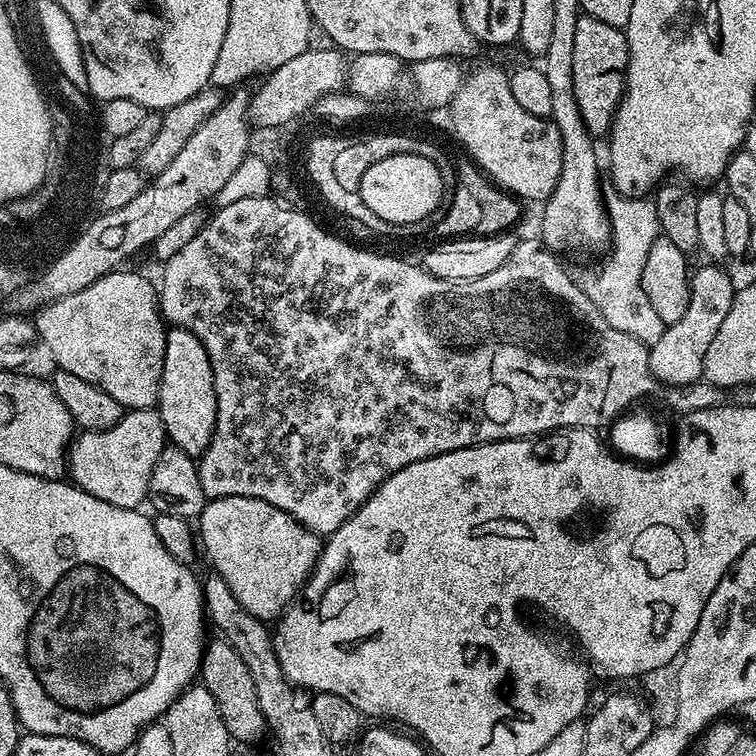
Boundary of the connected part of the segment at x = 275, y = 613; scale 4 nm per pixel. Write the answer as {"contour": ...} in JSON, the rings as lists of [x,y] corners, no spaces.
{"contour":[[[231,496],[208,500],[200,511],[198,523],[198,540],[203,555],[205,552],[209,562],[216,567],[213,568],[215,575],[221,576],[226,586],[230,586],[230,594],[238,598],[247,612],[265,622],[275,621],[299,597],[300,589],[312,575],[312,569],[320,556],[321,537],[311,532],[305,524],[299,524],[290,514],[278,510],[278,506],[270,506],[270,502],[262,502],[258,498]]]}

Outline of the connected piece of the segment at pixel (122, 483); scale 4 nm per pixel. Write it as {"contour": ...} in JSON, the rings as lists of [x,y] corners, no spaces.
{"contour":[[[155,407],[125,411],[118,426],[101,432],[81,431],[73,439],[68,450],[71,483],[94,498],[102,498],[102,502],[110,502],[110,506],[139,509],[140,503],[145,503],[150,474],[154,474],[154,462],[158,462],[165,443],[162,418]]]}

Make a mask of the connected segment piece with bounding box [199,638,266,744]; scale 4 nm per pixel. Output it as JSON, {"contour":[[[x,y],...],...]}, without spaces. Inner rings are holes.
{"contour":[[[223,638],[209,639],[204,649],[204,657],[200,663],[199,679],[214,694],[218,702],[218,714],[222,714],[222,722],[226,722],[226,730],[233,741],[252,744],[255,740],[263,741],[266,725],[262,706],[258,706],[258,690],[254,690],[254,678],[250,678],[250,670],[242,658],[238,658],[238,650],[230,646]]]}

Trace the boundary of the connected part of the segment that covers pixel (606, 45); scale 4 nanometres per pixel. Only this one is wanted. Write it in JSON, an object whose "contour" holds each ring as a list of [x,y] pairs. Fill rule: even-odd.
{"contour":[[[581,14],[578,24],[574,26],[574,98],[578,102],[578,110],[582,112],[582,122],[586,122],[586,130],[593,138],[600,138],[600,135],[607,133],[612,126],[612,120],[616,117],[616,107],[620,104],[620,99],[624,97],[624,74],[628,70],[628,33],[623,28],[610,26],[610,22],[598,22],[598,18]]]}

